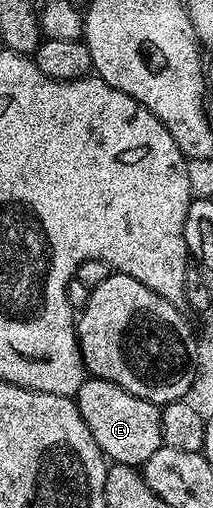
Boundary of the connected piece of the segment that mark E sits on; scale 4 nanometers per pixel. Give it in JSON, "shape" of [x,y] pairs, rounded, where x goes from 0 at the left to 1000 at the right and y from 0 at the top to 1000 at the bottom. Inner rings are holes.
{"shape":[[[408,742],[343,783],[371,799],[371,811],[418,852],[437,852],[437,868],[455,868],[455,876],[521,911],[653,923],[681,907],[700,907],[700,900],[718,900],[718,892],[737,892],[746,880],[765,878],[751,803],[690,785],[568,766],[568,758],[531,750]]]}

